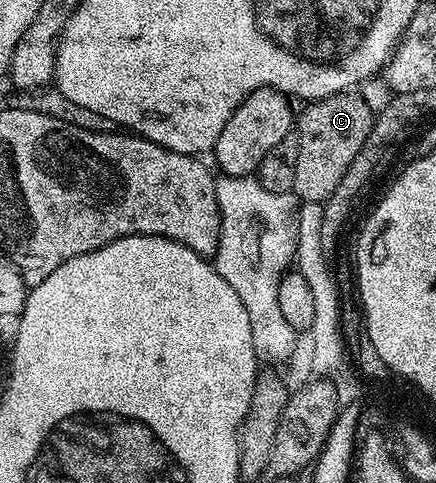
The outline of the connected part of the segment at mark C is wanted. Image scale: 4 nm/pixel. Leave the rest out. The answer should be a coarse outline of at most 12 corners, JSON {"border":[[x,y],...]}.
{"border":[[351,90],[297,116],[293,191],[323,204],[376,113]]}

